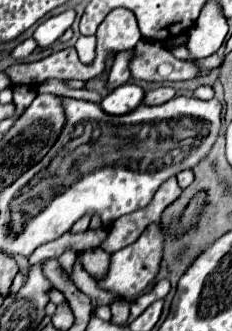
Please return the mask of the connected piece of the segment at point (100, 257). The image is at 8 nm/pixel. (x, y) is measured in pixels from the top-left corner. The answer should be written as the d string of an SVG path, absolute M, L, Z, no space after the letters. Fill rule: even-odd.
M89 249L83 251L79 257L83 269L91 275L91 277L103 277L109 271L109 253L105 253L103 249Z

